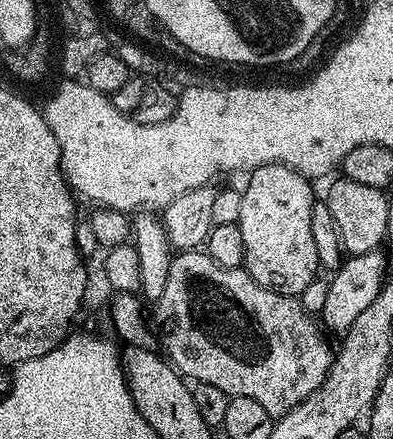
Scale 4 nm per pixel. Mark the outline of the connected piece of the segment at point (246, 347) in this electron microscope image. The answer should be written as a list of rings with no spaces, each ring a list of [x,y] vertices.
[[[179,251],[172,256],[169,279],[165,279],[165,291],[162,293],[161,299],[154,302],[153,309],[155,309],[153,325],[157,330],[162,352],[165,354],[166,360],[170,361],[184,378],[190,379],[192,382],[209,383],[212,387],[221,387],[221,391],[225,391],[230,398],[253,399],[256,403],[261,403],[261,407],[265,407],[265,411],[269,411],[272,419],[283,417],[293,407],[301,404],[306,397],[313,395],[313,391],[317,391],[321,387],[321,383],[325,383],[325,379],[331,370],[333,345],[330,345],[323,338],[325,336],[324,330],[320,328],[312,314],[304,312],[298,300],[261,287],[261,283],[257,283],[247,274],[246,268],[226,269],[225,267],[217,267],[217,263],[213,263],[213,259],[209,259],[206,252]]]

